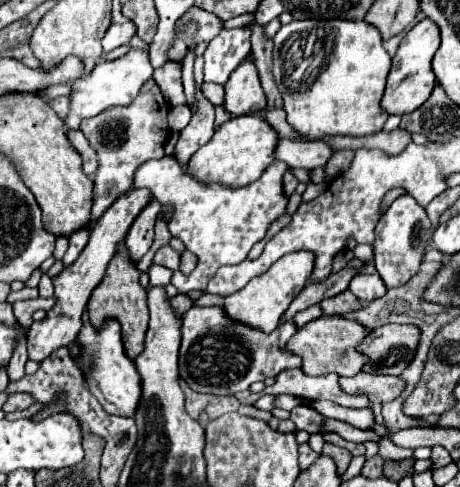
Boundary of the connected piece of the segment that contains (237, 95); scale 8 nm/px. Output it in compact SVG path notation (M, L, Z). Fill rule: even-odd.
M243 62L225 84L225 110L233 116L255 114L265 108L265 94L253 62Z

